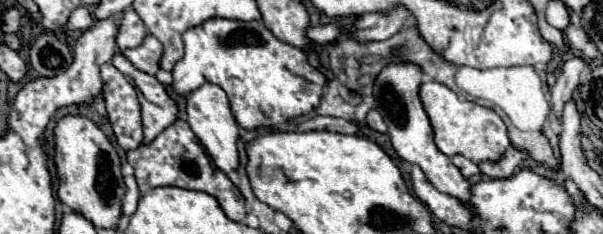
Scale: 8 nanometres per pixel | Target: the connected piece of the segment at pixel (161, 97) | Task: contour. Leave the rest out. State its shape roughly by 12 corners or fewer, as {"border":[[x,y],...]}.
{"border":[[121,52],[113,66],[141,92],[145,144],[179,116],[175,100]]}

